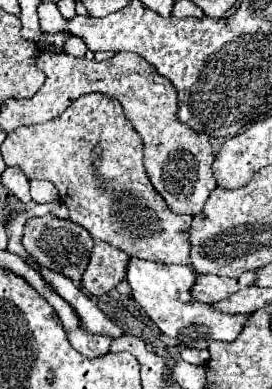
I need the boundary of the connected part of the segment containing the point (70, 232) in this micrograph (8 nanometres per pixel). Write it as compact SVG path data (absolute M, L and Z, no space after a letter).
M45 215L45 217L33 217L25 223L23 247L41 267L51 269L55 273L61 273L73 281L79 281L87 263L89 263L93 239L85 229L81 229L81 225L77 225L73 221Z

